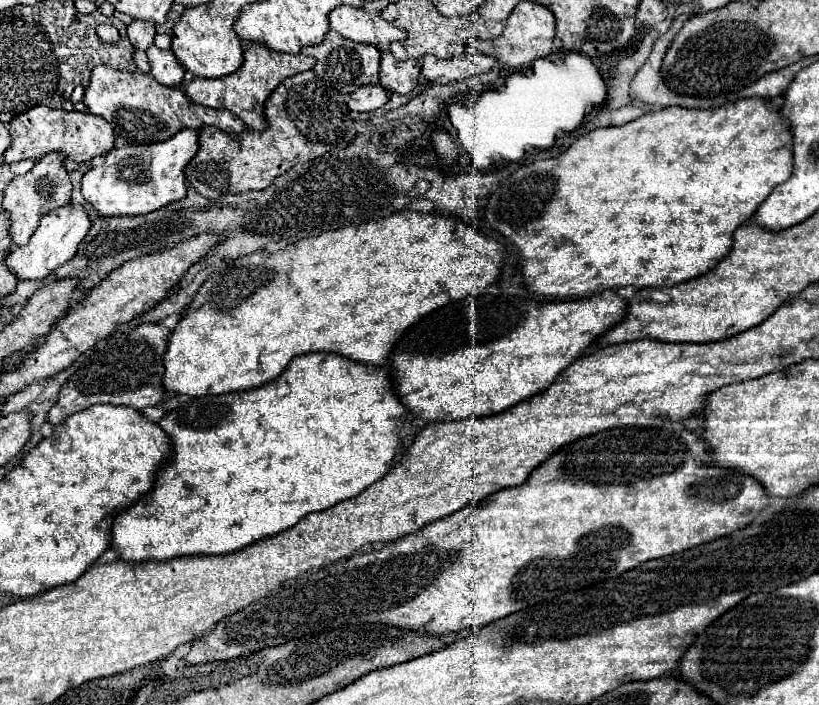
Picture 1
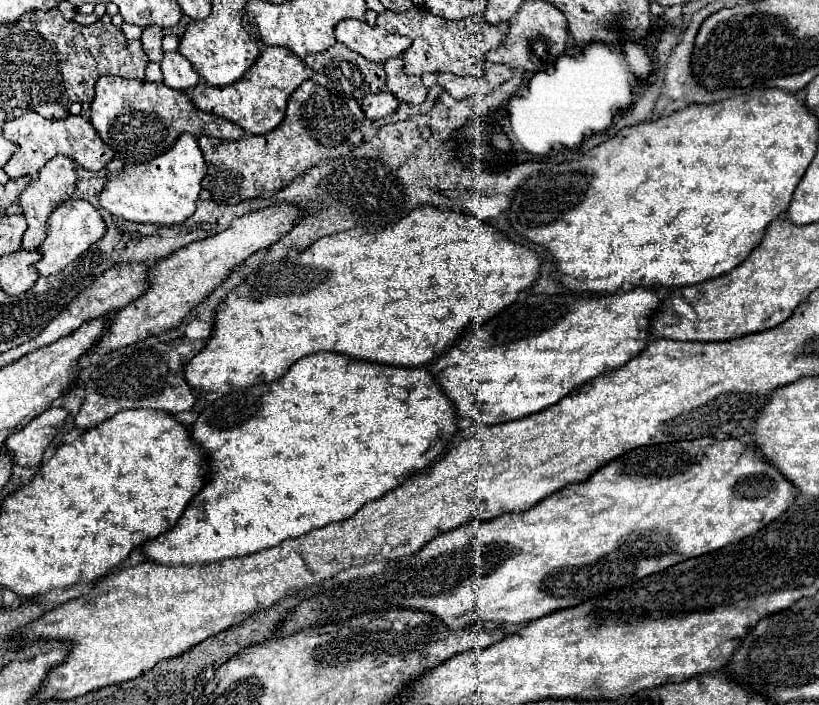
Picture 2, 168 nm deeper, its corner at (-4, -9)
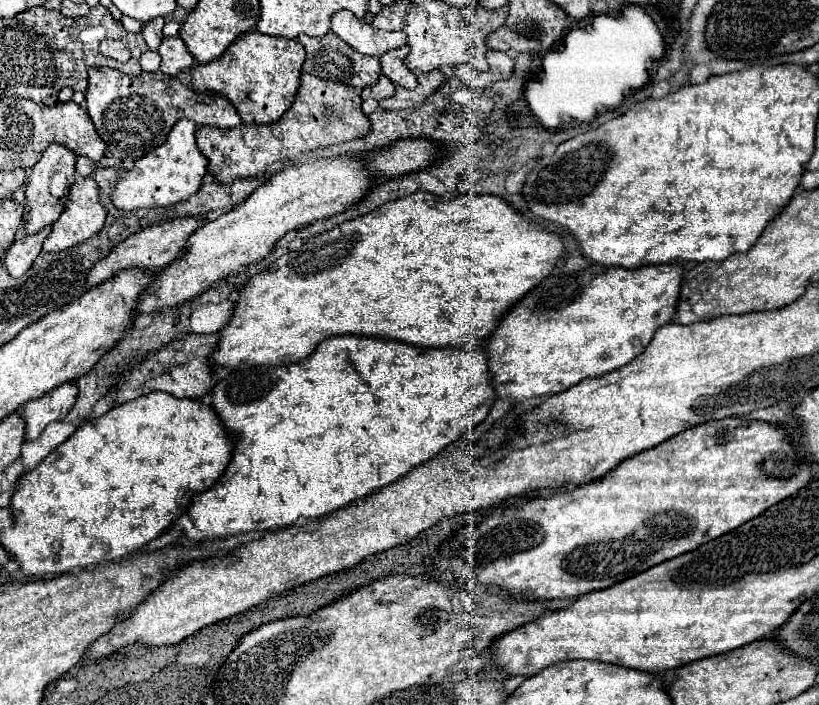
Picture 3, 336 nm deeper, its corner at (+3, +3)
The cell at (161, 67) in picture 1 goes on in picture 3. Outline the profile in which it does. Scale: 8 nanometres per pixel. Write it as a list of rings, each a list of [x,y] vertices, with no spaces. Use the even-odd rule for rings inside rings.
[[[174,36],[174,38],[164,38],[162,46],[160,46],[160,56],[162,56],[162,66],[160,70],[168,76],[176,76],[180,70],[190,68],[194,64],[192,54],[188,52],[186,44],[182,42],[182,38]]]

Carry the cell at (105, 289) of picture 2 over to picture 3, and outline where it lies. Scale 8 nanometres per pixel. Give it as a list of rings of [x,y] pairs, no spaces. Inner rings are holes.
[[[188,216],[188,218],[178,218],[178,220],[166,220],[166,222],[152,224],[144,230],[132,234],[130,238],[120,242],[114,248],[114,252],[110,252],[106,258],[96,262],[96,266],[92,268],[92,272],[88,276],[88,288],[96,286],[100,282],[106,282],[108,278],[112,278],[116,272],[120,272],[124,268],[148,268],[150,272],[158,272],[160,268],[166,268],[182,252],[190,234],[196,232],[204,224],[204,220],[206,220],[206,216]]]

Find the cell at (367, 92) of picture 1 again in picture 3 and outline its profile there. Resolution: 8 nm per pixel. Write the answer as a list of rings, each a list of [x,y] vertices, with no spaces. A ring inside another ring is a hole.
[[[380,74],[380,78],[378,78],[378,82],[376,84],[372,84],[372,86],[366,86],[364,90],[362,90],[362,100],[366,100],[366,98],[374,98],[374,100],[384,100],[384,98],[390,98],[392,94],[394,94],[394,84],[384,76],[384,74]]]

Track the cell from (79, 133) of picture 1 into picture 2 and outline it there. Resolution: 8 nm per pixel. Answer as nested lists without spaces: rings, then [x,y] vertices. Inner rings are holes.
[[[27,112],[25,116],[9,120],[3,126],[3,136],[15,144],[15,154],[3,166],[9,178],[37,174],[47,164],[47,160],[57,154],[71,156],[75,164],[83,166],[85,170],[93,170],[93,172],[105,168],[107,162],[111,162],[115,156],[115,152],[97,136],[91,122],[83,116],[69,116],[65,120],[47,120],[41,114]]]

